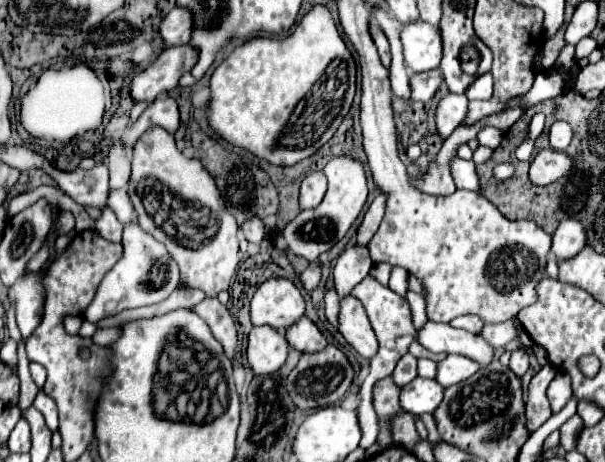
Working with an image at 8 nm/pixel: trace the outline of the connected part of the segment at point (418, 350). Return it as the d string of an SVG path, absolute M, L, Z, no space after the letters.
M413 341L411 343L411 347L409 347L409 353L413 355L413 357L417 357L417 359L421 359L421 357L427 357L427 359L433 359L433 361L441 361L445 355L443 353L439 353L439 355L435 355L435 353L429 353L425 347L421 347L417 341Z

